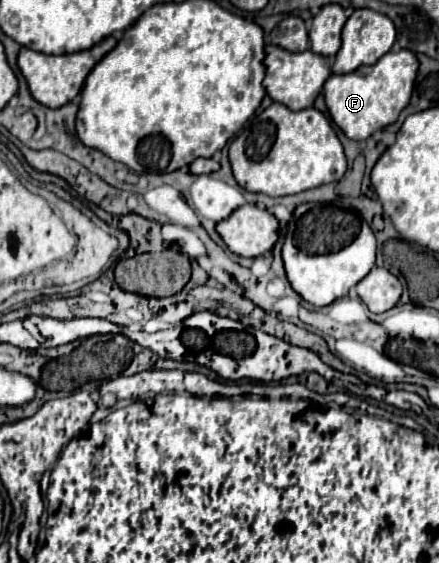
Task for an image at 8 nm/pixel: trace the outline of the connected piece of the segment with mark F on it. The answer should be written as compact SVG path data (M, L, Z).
M402 49L397 54L389 51L377 64L361 66L349 74L331 74L323 86L323 96L333 122L351 140L367 140L377 128L393 124L399 112L409 104L417 76L417 66L419 62L415 54Z

